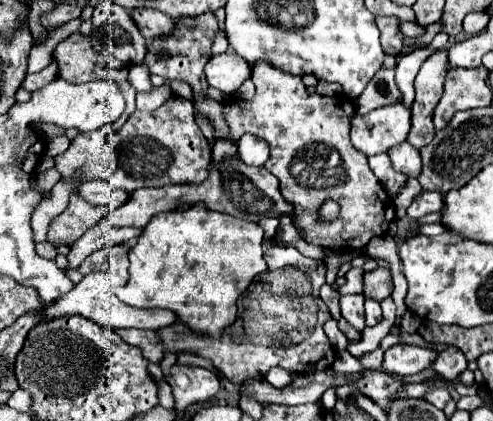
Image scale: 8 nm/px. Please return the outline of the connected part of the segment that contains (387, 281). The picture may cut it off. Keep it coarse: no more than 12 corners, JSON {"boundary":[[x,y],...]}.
{"boundary":[[388,268],[364,274],[364,296],[384,300],[392,294]]}

